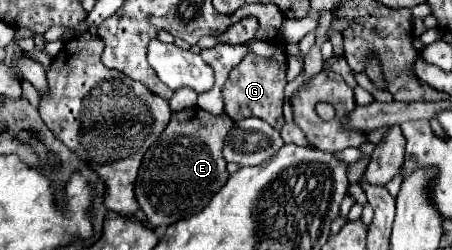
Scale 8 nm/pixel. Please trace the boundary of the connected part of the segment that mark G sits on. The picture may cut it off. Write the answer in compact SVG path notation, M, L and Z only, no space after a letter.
M248 53L226 81L224 113L232 117L232 121L258 117L270 123L274 129L282 129L284 125L282 105L284 105L284 87L286 87L284 73L286 73L286 63L274 63L274 59L264 59L264 57L258 57L256 53Z

